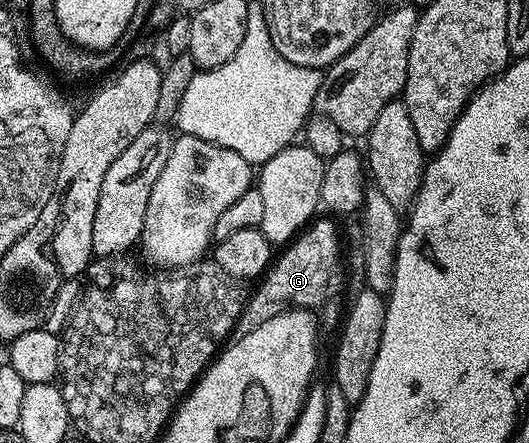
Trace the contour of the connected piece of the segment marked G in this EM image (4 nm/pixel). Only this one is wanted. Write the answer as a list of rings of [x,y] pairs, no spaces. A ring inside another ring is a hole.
[[[313,221],[307,229],[297,234],[291,242],[287,243],[285,250],[288,251],[281,258],[279,255],[275,259],[274,265],[259,283],[261,286],[250,294],[244,303],[244,308],[240,312],[240,317],[236,319],[234,327],[237,335],[250,332],[258,324],[270,320],[284,310],[316,308],[316,305],[323,300],[324,289],[332,278],[332,269],[335,268],[336,257],[340,254],[340,238],[336,235],[334,223],[320,221]]]

